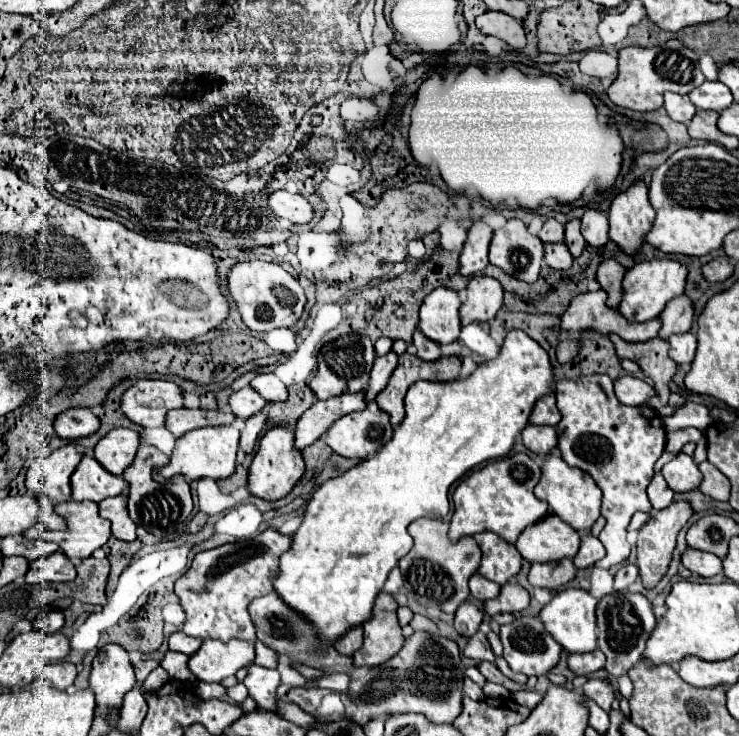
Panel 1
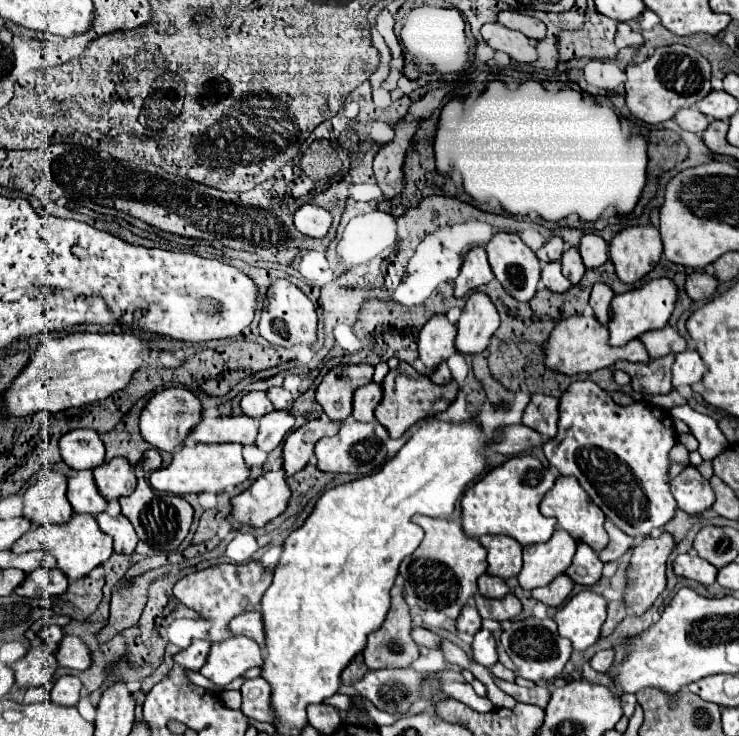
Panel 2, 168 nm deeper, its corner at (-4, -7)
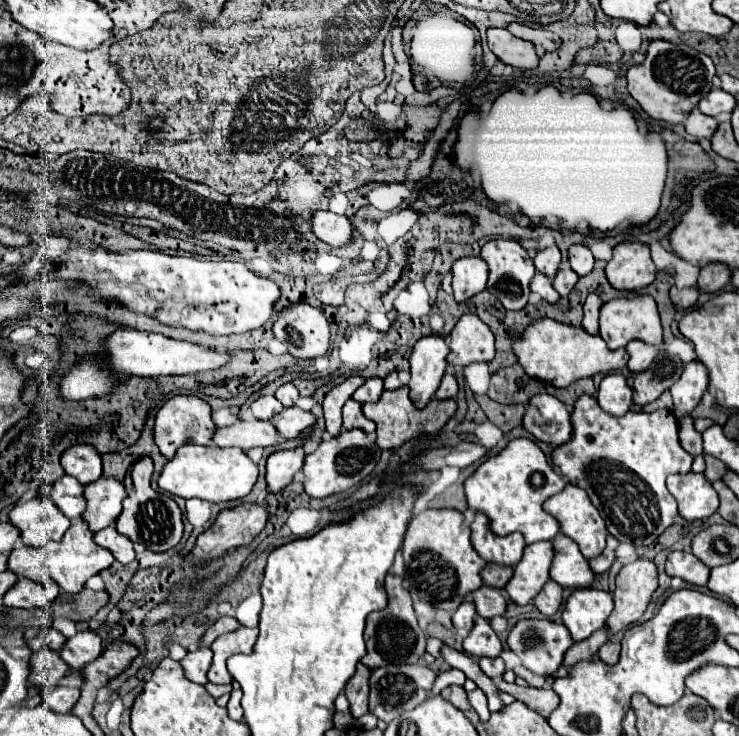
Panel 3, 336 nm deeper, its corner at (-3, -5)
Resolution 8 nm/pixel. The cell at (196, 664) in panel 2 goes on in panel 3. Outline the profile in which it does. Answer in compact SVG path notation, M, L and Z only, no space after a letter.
M200 646L198 650L188 652L180 664L184 668L186 678L198 684L206 684L208 682L206 672L210 668L210 662L212 662L212 650L208 646Z

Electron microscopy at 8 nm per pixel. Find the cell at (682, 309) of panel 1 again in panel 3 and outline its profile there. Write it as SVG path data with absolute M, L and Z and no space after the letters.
M632 340L628 342L626 350L630 354L630 362L628 362L628 370L634 370L634 372L642 372L646 368L650 368L650 364L654 362L654 358L662 352L662 346L654 346L654 344L648 344L648 342L642 342L642 340Z

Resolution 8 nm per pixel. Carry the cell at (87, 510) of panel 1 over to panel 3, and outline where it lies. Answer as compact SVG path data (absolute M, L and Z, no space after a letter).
M74 520L72 526L66 530L66 534L62 536L62 540L58 540L58 542L48 542L42 548L30 548L30 546L14 548L10 552L10 558L8 558L8 570L16 572L16 574L24 574L26 578L40 580L40 582L44 578L50 578L62 590L66 590L70 594L76 594L84 588L84 584L90 576L98 574L100 570L108 568L114 562L114 556L110 554L110 550L94 544L92 536L94 534L84 520Z

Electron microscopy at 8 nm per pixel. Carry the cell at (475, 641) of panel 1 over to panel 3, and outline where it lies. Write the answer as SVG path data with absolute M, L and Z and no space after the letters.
M476 616L474 628L470 630L470 634L464 640L464 650L476 658L482 658L482 656L496 658L502 652L502 642L496 636L496 632L492 630L490 622L484 620L482 616Z

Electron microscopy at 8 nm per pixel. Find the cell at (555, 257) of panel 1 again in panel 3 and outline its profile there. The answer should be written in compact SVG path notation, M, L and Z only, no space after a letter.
M540 272L532 278L532 292L538 292L546 302L550 302L550 304L556 304L558 300L560 300L560 294L556 294L554 292L554 286L552 286L552 278L548 278L548 276L542 276Z

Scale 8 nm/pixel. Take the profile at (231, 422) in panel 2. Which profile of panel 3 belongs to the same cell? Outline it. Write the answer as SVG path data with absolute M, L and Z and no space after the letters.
M238 420L232 426L216 428L212 436L212 444L226 448L226 446L238 446L242 450L254 448L254 446L272 446L276 444L278 432L274 430L274 424L270 420L252 420L244 422Z

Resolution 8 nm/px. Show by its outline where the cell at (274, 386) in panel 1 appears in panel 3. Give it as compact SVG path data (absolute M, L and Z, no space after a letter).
M292 382L282 384L282 386L276 390L276 398L278 398L286 408L288 408L288 406L294 406L296 400L298 400L298 390L296 390L296 386L294 386Z

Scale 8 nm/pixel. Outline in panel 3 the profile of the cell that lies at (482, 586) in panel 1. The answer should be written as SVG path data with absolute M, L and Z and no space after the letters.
M488 564L482 572L480 572L482 580L486 586L492 588L504 588L506 582L512 578L512 566L498 566L498 564Z

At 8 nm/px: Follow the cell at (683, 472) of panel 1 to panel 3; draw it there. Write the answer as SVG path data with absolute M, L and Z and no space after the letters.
M688 472L666 480L670 494L678 502L678 512L686 520L708 518L718 510L718 494L704 474Z

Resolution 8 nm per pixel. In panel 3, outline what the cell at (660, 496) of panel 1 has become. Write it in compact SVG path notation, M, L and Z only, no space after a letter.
M686 416L682 422L680 422L680 444L686 452L694 454L702 454L702 434L698 434L694 430L694 424L692 424L692 418Z

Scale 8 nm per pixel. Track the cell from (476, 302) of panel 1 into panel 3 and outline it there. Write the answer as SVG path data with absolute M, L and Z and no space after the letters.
M464 314L450 332L448 362L468 366L472 362L490 362L494 358L494 334L476 316Z

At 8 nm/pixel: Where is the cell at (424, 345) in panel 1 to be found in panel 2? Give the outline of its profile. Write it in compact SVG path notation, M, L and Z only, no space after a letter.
M443 362L443 364L439 364L437 366L437 370L431 374L431 380L435 382L435 384L447 384L447 382L451 382L451 370L449 370L449 366Z

